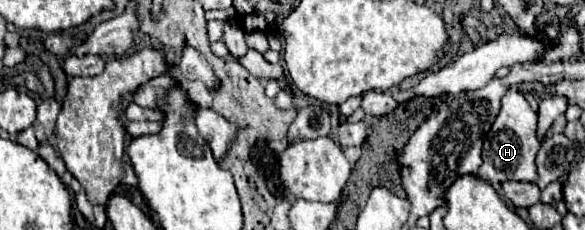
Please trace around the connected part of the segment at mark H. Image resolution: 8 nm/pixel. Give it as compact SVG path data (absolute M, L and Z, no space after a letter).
M511 87L501 99L501 111L489 129L483 143L483 165L477 175L489 183L505 183L505 181L537 181L535 155L539 151L537 139L537 113L531 109L527 99Z

